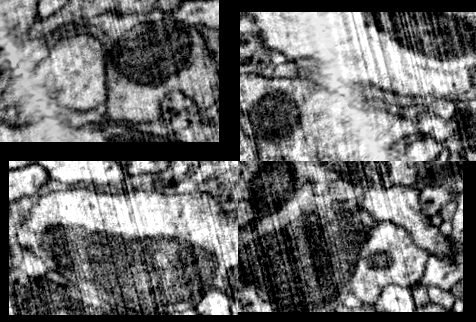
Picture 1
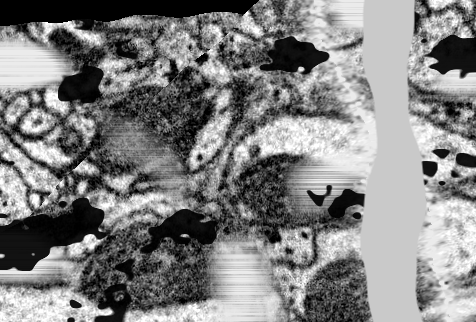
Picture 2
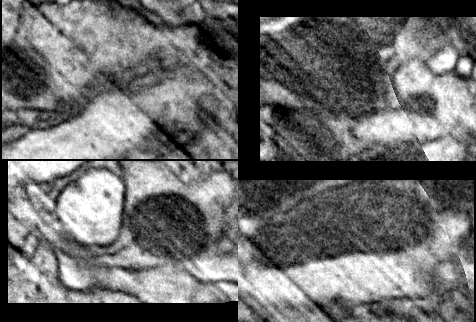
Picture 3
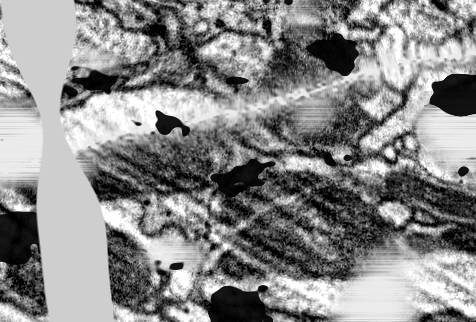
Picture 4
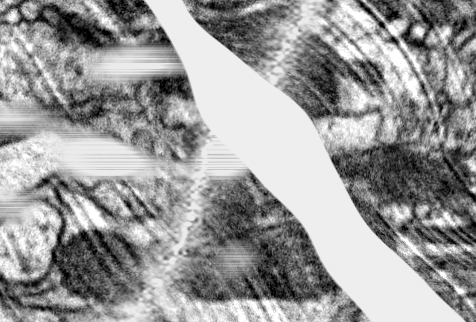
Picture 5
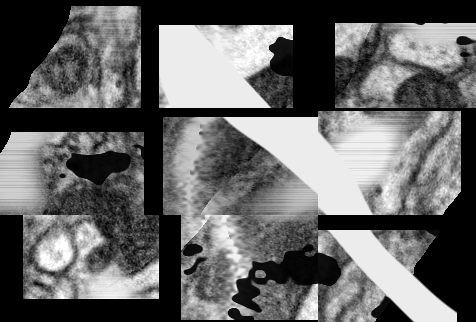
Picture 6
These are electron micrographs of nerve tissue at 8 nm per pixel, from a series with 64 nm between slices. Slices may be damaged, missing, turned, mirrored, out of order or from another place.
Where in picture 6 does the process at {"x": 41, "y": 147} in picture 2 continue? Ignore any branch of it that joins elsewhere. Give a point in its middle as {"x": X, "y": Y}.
{"x": 95, "y": 270}

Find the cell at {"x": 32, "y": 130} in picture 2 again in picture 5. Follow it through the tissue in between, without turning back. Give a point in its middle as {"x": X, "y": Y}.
{"x": 458, "y": 83}

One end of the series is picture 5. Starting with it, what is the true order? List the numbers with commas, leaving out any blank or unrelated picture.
5, 3, 1, 6, 4, 2

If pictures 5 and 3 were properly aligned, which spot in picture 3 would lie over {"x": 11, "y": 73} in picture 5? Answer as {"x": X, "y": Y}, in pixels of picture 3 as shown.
{"x": 67, "y": 51}

